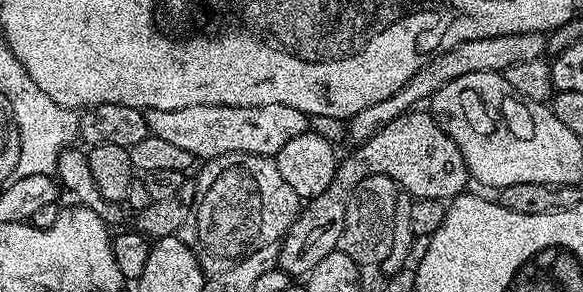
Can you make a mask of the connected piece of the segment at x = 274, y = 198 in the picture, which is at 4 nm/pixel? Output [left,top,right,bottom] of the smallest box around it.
[179,154,303,276]

